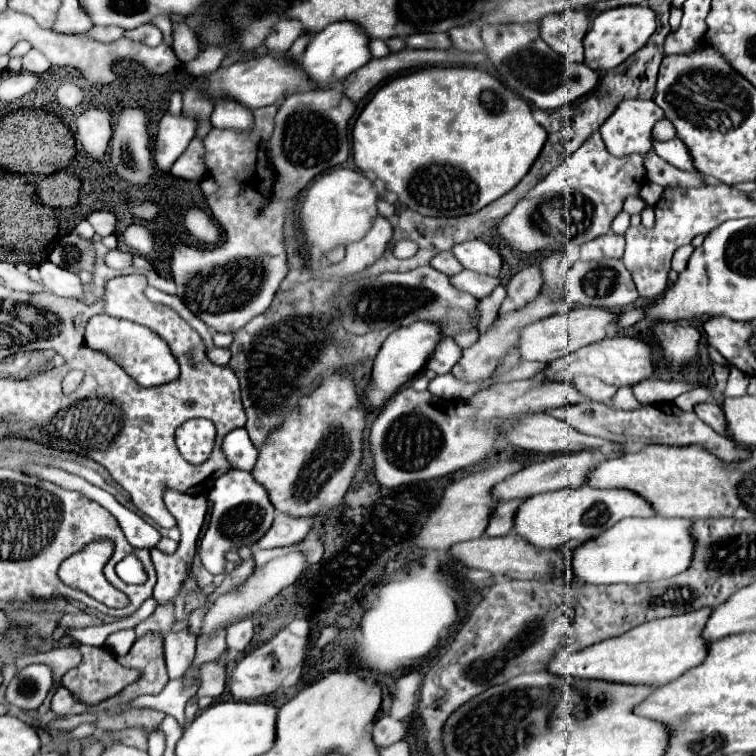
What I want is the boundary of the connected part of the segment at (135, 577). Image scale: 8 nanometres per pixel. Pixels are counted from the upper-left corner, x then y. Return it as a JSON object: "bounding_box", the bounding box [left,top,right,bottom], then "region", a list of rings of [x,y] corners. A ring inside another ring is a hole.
{"bounding_box":[117,556,147,584],"region":[[[133,556],[131,558],[125,558],[119,566],[117,566],[117,576],[127,582],[127,584],[145,584],[147,580],[147,574],[141,566],[139,560],[135,560]]]}

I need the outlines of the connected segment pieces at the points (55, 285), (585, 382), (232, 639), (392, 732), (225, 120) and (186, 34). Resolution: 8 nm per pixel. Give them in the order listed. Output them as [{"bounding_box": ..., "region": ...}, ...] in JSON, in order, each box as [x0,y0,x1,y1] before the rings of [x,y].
[{"bounding_box":[39,262,83,298],"region":[[[51,262],[41,264],[39,272],[41,272],[41,282],[49,292],[53,292],[57,296],[65,296],[65,298],[81,298],[83,284],[77,278],[77,274],[57,268]]]},{"bounding_box":[575,378,617,404],"region":[[[577,378],[575,380],[575,388],[587,396],[589,400],[593,402],[601,402],[605,404],[609,398],[613,398],[617,394],[617,388],[615,386],[609,386],[597,378]]]},{"bounding_box":[227,620,253,652],"region":[[[241,620],[227,628],[227,646],[235,652],[243,652],[243,648],[247,648],[247,644],[251,642],[251,638],[253,638],[251,620]]]},{"bounding_box":[373,716,407,748],"region":[[[383,716],[381,720],[377,720],[373,724],[373,744],[377,748],[387,748],[395,742],[399,742],[407,732],[407,726],[405,722],[401,720],[395,720],[391,716]]]},{"bounding_box":[211,100,253,130],"region":[[[227,100],[215,104],[215,110],[211,114],[211,124],[215,128],[249,130],[249,126],[253,126],[253,114],[249,108],[241,108],[241,104],[233,104],[233,100]]]},{"bounding_box":[171,22,199,62],"region":[[[179,22],[173,26],[171,48],[181,62],[189,62],[199,54],[199,40],[197,40],[195,32],[185,22]]]}]

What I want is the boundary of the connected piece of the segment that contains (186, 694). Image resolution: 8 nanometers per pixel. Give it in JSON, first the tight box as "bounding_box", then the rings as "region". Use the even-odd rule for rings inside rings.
{"bounding_box":[131,680,195,727],"region":[[[171,680],[163,692],[155,695],[142,695],[131,702],[131,707],[135,708],[151,708],[155,710],[163,710],[165,713],[175,713],[179,716],[179,724],[185,727],[185,706],[189,698],[195,696],[195,686],[189,690],[183,690],[181,680]]]}

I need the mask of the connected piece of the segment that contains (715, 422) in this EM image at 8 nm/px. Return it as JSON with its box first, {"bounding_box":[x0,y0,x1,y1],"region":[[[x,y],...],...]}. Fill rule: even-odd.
{"bounding_box":[695,402,725,436],"region":[[[701,402],[695,406],[695,414],[707,422],[715,432],[721,432],[725,436],[725,418],[721,416],[721,408],[715,402]]]}

